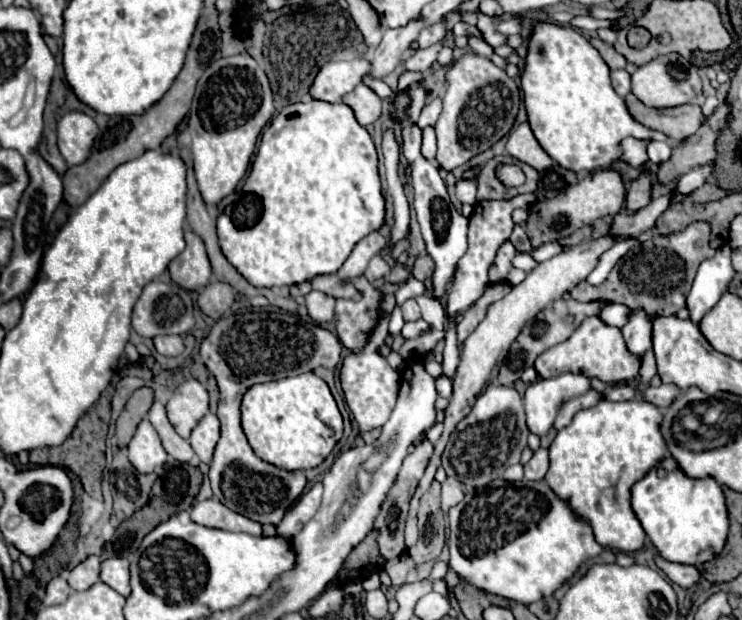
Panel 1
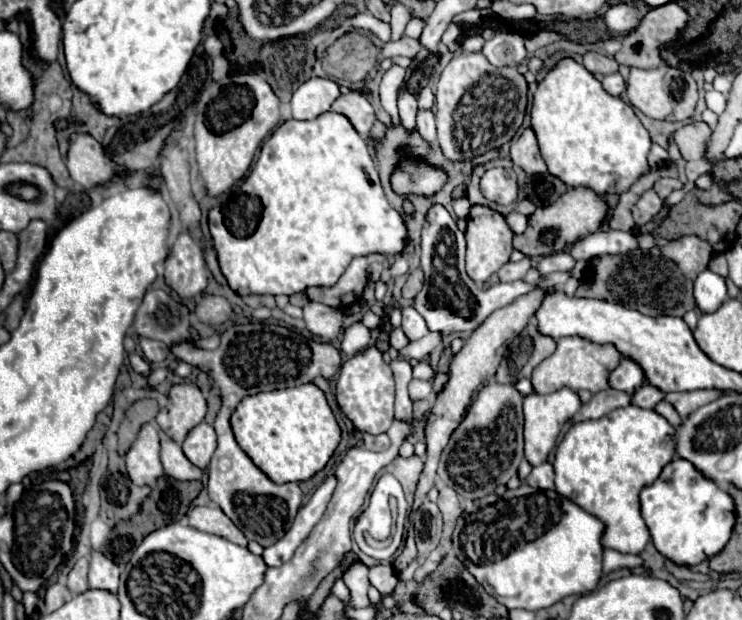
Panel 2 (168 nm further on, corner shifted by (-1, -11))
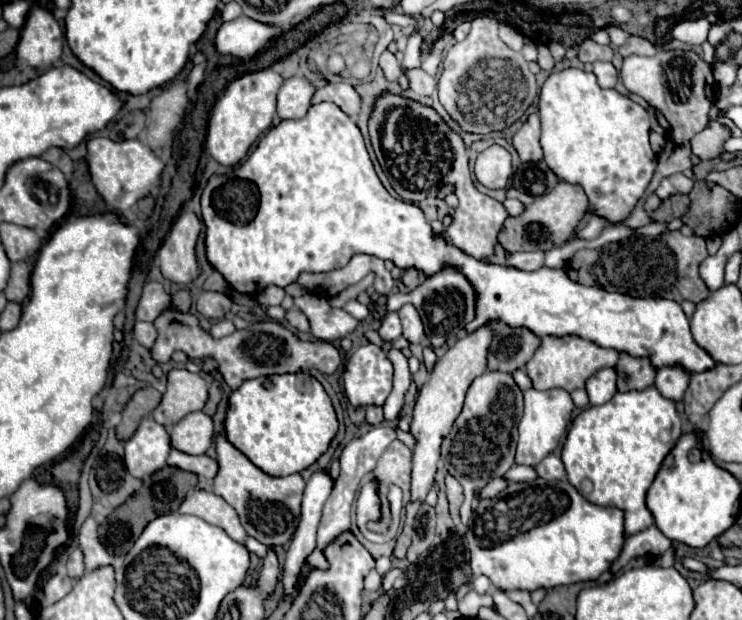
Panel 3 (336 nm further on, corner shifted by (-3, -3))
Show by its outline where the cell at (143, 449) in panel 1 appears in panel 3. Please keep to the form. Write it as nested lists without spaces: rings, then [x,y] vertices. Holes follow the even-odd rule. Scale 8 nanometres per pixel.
[[[143,418],[137,432],[125,442],[125,466],[135,478],[143,478],[165,466],[169,450],[167,430],[153,418]]]

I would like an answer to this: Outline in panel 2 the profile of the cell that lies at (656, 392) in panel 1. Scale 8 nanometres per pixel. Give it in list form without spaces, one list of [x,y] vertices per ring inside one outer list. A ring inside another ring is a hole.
[[[693,390],[693,392],[669,392],[665,394],[663,400],[673,404],[673,408],[681,418],[687,418],[693,410],[697,410],[707,402],[713,402],[719,396],[723,396],[723,392],[719,390]]]

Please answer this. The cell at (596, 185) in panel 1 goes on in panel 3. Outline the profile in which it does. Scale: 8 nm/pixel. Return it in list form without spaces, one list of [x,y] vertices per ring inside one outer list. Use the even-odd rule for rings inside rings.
[[[559,182],[551,192],[539,196],[531,206],[523,210],[519,216],[509,216],[499,232],[499,244],[505,248],[505,252],[531,252],[531,250],[551,250],[555,246],[561,246],[569,240],[575,226],[587,212],[587,196],[585,192],[567,182]]]

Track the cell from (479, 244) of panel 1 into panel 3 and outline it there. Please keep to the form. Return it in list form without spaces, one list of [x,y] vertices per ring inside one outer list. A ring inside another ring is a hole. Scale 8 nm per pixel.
[[[385,92],[373,104],[373,112],[369,116],[369,136],[383,174],[403,200],[415,202],[415,192],[425,192],[425,174],[441,174],[443,184],[453,184],[459,206],[455,208],[453,222],[447,228],[451,244],[477,260],[493,256],[497,234],[509,214],[501,202],[475,188],[463,138],[453,132],[433,108]]]

